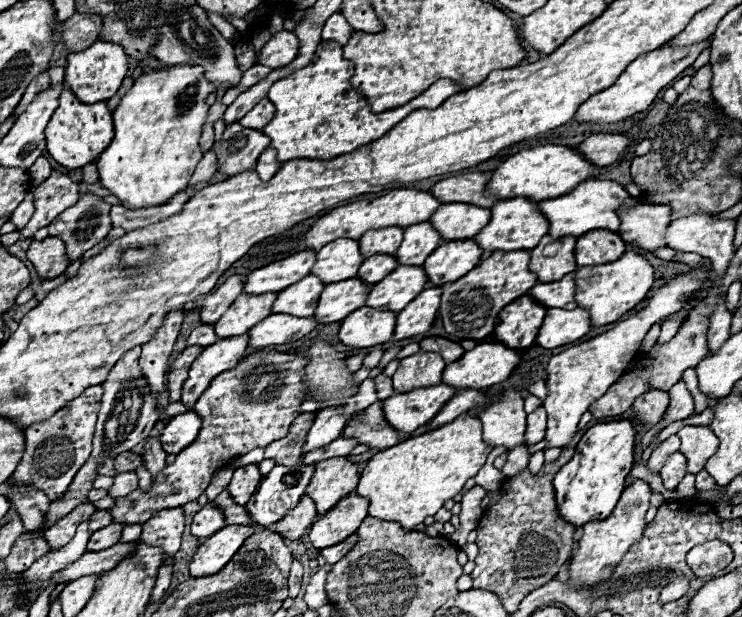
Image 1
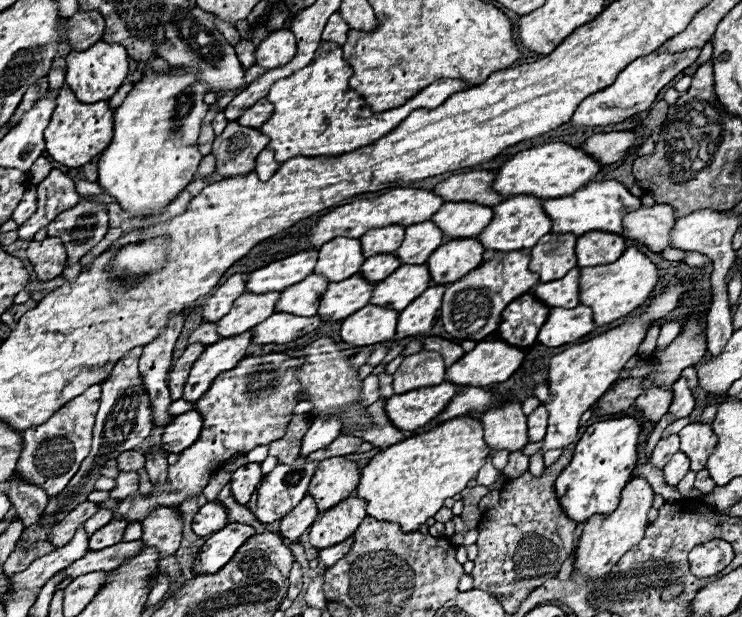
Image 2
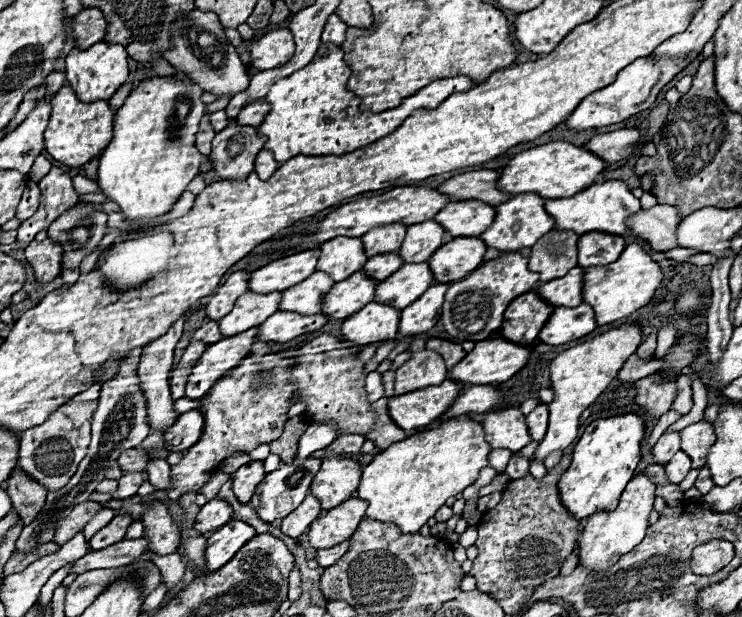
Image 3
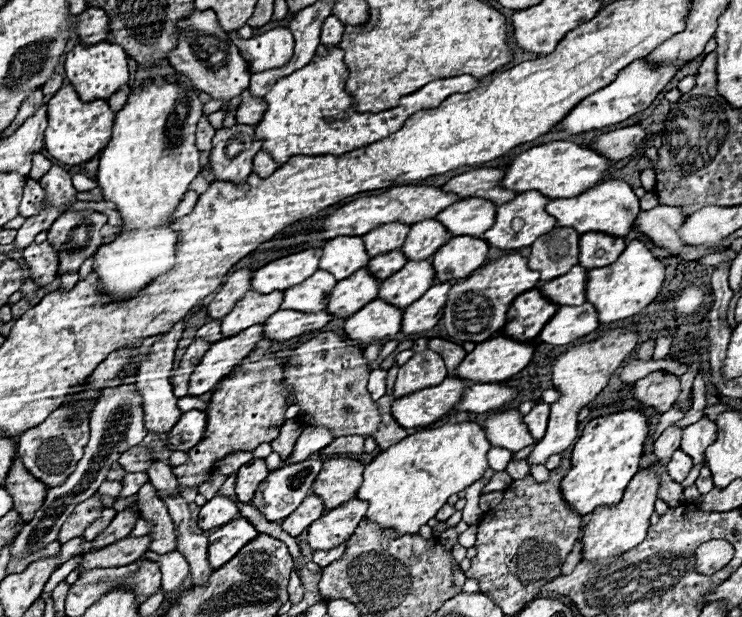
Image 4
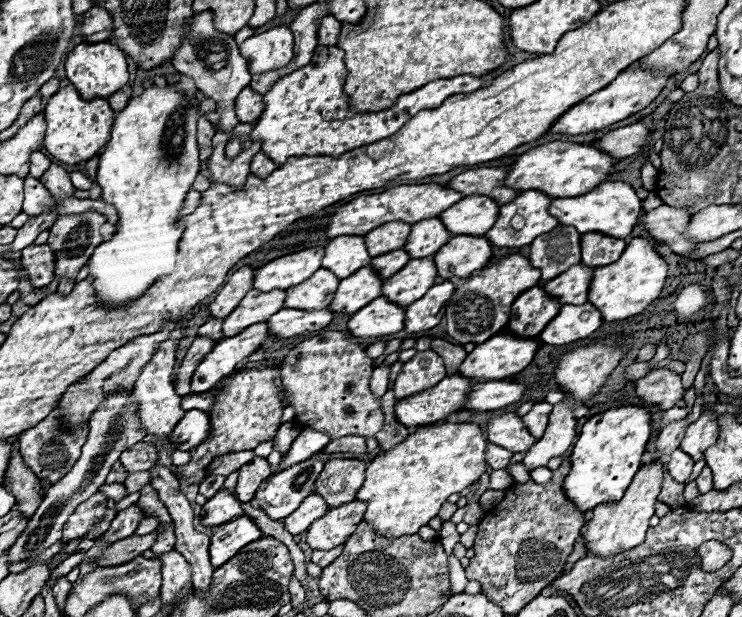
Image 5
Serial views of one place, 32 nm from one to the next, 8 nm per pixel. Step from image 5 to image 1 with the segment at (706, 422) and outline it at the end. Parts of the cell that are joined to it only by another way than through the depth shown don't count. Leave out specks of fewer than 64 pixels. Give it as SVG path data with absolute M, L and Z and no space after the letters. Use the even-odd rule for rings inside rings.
M684 426L678 436L682 440L680 452L688 458L688 472L698 474L706 466L706 460L716 452L716 434L710 426Z

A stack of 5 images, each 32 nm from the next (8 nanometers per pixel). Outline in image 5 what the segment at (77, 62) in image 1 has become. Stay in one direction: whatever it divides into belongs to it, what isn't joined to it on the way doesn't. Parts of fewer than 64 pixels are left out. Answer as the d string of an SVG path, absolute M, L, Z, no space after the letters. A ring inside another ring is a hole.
M82 42L66 58L66 76L86 100L108 98L128 84L126 56L116 44L110 42Z

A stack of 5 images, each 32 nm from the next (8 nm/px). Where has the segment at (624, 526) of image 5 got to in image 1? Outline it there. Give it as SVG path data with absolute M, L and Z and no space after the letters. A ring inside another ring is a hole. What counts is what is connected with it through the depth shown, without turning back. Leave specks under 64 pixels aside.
M634 480L630 486L624 488L618 506L608 518L590 520L584 524L584 534L578 540L578 546L570 562L570 582L576 582L576 586L588 586L604 582L612 576L612 570L618 566L620 558L644 534L646 512L650 508L650 494L652 490L644 480Z

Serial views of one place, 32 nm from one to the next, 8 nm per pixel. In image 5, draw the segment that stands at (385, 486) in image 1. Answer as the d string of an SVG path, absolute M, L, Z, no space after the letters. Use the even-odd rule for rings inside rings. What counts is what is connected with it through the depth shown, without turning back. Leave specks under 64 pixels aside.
M442 424L410 434L400 446L394 446L392 450L376 456L368 464L364 486L356 494L356 500L368 502L364 522L368 522L374 528L374 532L384 538L400 538L416 534L434 516L438 516L438 510L448 500L448 496L462 492L484 474L486 470L484 450L486 450L486 436L476 424Z

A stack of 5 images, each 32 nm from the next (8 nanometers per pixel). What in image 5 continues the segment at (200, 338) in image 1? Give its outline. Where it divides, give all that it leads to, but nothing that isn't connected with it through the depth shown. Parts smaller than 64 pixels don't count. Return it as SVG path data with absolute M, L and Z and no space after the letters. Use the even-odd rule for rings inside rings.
M212 318L210 322L206 322L206 324L200 326L198 334L204 334L204 336L210 336L210 338L220 340L222 338L222 322L224 322L222 318Z

